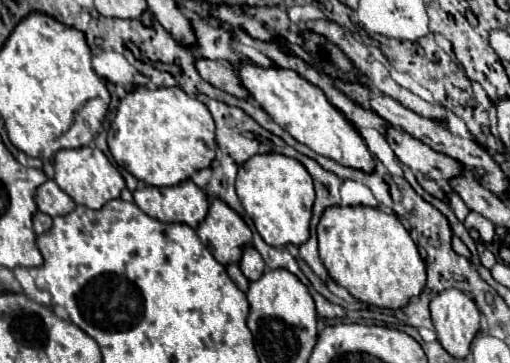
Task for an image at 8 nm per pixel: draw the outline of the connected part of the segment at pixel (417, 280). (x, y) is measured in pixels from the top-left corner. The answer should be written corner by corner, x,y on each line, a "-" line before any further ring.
330,207
324,211
318,223
318,247
320,259
328,269
328,275
344,289
348,289
358,301
380,307
400,309
412,297
418,297
426,285
426,265
418,255
416,243
404,225
394,217
376,207

